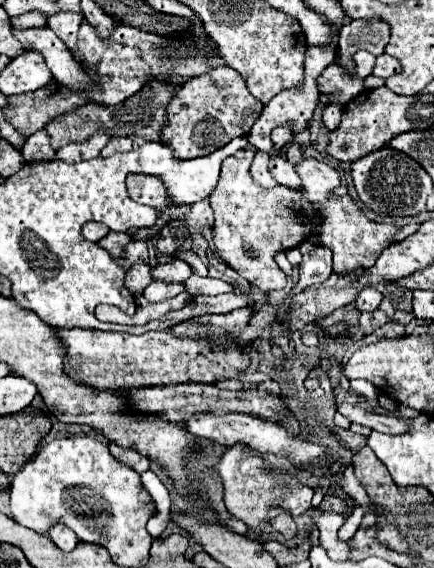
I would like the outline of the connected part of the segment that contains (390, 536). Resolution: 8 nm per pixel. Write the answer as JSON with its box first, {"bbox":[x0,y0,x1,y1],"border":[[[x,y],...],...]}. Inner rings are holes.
{"bbox":[376,518,410,552],"border":[[[378,518],[378,524],[380,524],[378,534],[376,534],[376,540],[378,540],[378,542],[390,546],[390,548],[396,550],[396,552],[410,552],[406,540],[402,540],[402,538],[398,536],[398,530],[394,528],[394,524],[384,524],[380,518]]]}

